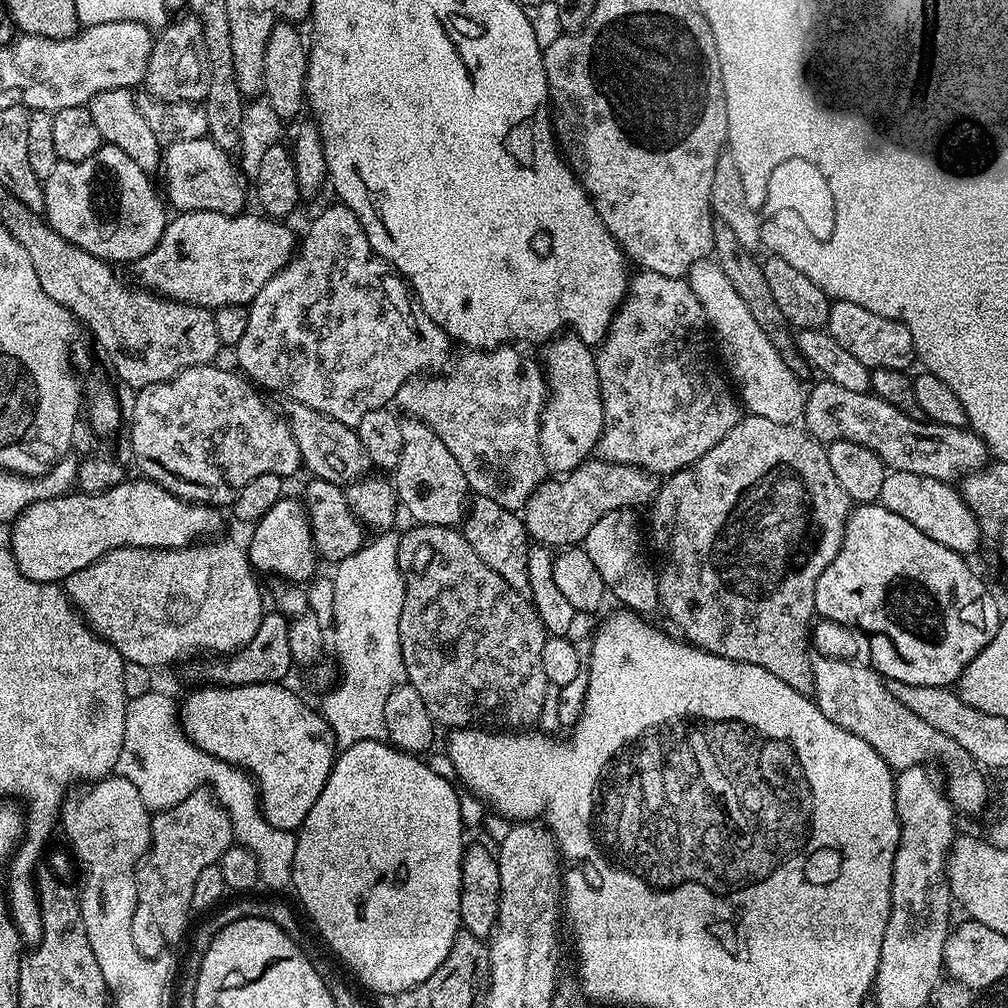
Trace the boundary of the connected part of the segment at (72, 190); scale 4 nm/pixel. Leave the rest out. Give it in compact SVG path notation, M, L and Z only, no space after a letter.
M103 143L98 151L90 154L90 158L82 158L82 162L59 160L56 163L50 178L42 182L44 186L43 219L48 221L48 225L55 232L62 234L62 238L66 238L74 246L98 258L109 262L117 262L116 260L134 262L150 254L150 250L158 246L164 233L164 225L170 219L169 213L164 213L166 204L157 185L155 188L148 180L151 180L149 173L138 170L138 165L127 154L122 154L118 146Z

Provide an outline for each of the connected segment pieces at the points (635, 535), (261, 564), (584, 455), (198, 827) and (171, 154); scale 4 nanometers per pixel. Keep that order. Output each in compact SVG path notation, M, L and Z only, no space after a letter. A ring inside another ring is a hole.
M619 508L610 511L594 524L593 529L583 540L582 546L593 559L598 574L602 576L605 589L621 603L621 607L629 611L648 614L659 603L657 594L657 573L644 557L642 538L638 520L633 509Z
M282 498L274 502L274 506L270 506L270 510L266 510L266 514L262 514L262 518L256 521L251 529L252 537L249 538L248 544L246 543L248 560L257 573L269 572L270 575L276 576L272 578L279 578L284 582L308 582L316 572L316 564L318 565L316 547L312 541L312 531L308 525L308 515L304 513L303 503L299 499L288 499Z
M561 334L545 343L542 367L548 381L548 401L540 415L540 449L545 469L563 474L583 464L596 451L604 425L604 407L596 354L575 334Z
M207 787L196 789L185 800L178 802L178 806L152 816L152 845L148 847L148 855L141 859L140 866L136 869L136 899L139 907L148 911L149 918L156 923L157 930L166 939L176 940L184 931L189 931L188 916L192 912L194 882L198 879L198 874L202 874L206 866L217 863L220 855L233 847L233 844L232 823L228 812Z
M207 138L190 142L174 142L162 152L162 192L167 203L181 212L217 212L227 216L239 216L245 211L244 203L250 200L250 180L215 142Z

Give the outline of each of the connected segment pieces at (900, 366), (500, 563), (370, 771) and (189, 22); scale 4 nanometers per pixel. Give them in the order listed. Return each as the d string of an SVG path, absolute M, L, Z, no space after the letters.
M832 300L828 310L826 330L852 357L858 358L862 366L867 368L885 368L899 372L911 369L913 360L917 359L914 338L910 338L910 330L902 322L894 318L882 318L882 314L874 314L874 310L866 310L866 306L857 306L855 302Z
M473 495L462 521L462 531L466 542L474 546L474 554L494 570L518 594L530 597L530 578L526 578L526 558L530 547L530 537L524 529L524 521L513 509L498 506L485 496Z
M369 738L354 742L354 746L343 749L332 762L328 781L322 786L322 794L310 806L303 824L296 832L296 849L292 863L291 887L296 888L296 896L302 907L308 911L314 927L320 936L332 947L332 952L369 988L372 992L381 992L387 998L395 997L398 992L405 992L418 982L426 982L438 966L450 954L454 938L462 931L460 923L460 882L462 880L462 858L466 847L464 840L464 816L460 813L460 796L456 793L457 785L447 780L440 772L435 772L428 764L423 764L419 755L402 752L392 744L380 738Z
M177 15L159 29L152 41L152 53L146 66L143 87L147 95L166 102L195 104L203 101L208 89L208 50L204 46L202 26L197 16Z

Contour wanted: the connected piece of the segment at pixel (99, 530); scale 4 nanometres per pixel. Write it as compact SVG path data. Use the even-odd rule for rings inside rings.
M124 478L120 484L102 493L86 493L73 490L53 500L35 500L10 525L12 544L10 551L18 570L39 584L62 582L70 574L90 566L110 550L119 548L185 548L191 544L212 538L220 528L220 516L211 504L182 500L160 484L147 478L130 480Z

